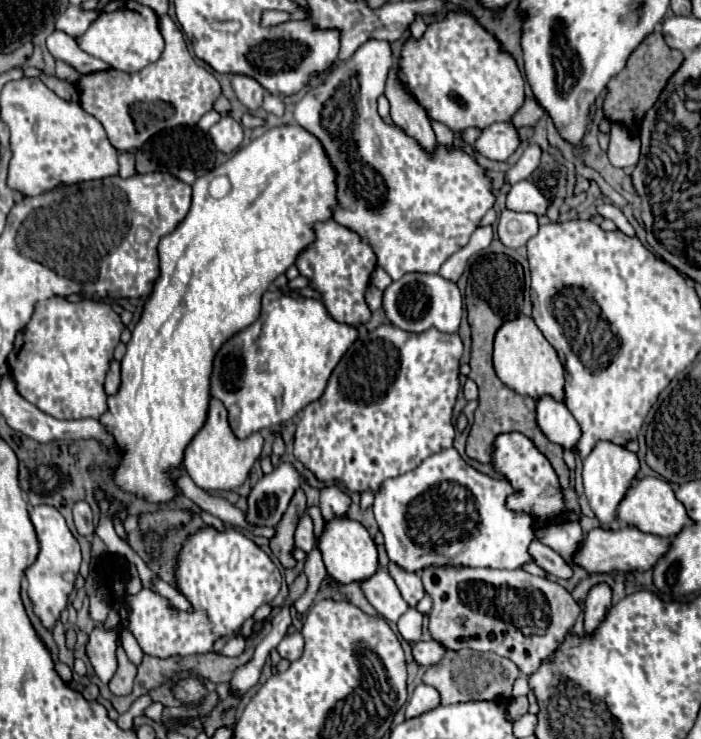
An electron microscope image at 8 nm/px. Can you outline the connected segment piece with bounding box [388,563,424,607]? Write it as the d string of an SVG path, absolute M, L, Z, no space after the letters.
M390 563L388 573L394 577L394 581L396 581L404 601L410 607L416 607L418 601L424 597L424 587L422 587L422 581L418 579L418 575L416 573L406 573L398 565L394 565L394 563Z

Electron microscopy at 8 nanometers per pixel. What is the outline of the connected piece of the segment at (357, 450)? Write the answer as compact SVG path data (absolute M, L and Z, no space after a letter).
M388 323L388 325L376 327L374 331L362 331L360 337L352 343L352 347L344 353L344 357L340 359L336 369L332 371L332 377L330 377L322 397L318 401L310 403L302 411L302 417L300 417L300 423L298 423L298 429L296 429L296 439L294 439L294 455L296 455L296 459L302 461L310 471L314 471L318 479L322 479L326 483L340 483L348 491L362 493L366 489L378 491L378 487L382 485L384 479L404 475L404 473L416 469L426 457L430 457L430 455L434 455L434 453L438 453L442 449L452 447L452 441L454 441L452 407L454 407L454 401L456 401L456 395L458 395L458 389L460 389L460 381L458 381L460 357L462 357L462 339L456 333L442 333L442 331L434 329L434 327L430 327L424 333L410 333L410 331L404 331L404 329Z

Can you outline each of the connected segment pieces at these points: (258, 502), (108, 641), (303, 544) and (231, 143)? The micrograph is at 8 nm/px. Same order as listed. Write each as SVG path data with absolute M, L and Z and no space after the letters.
M280 463L280 467L276 467L270 475L264 475L250 491L248 495L248 509L246 509L246 521L254 527L274 527L280 517L284 515L290 497L294 495L294 491L300 487L300 475L296 473L296 469L290 463Z
M96 627L88 639L88 657L94 665L96 675L104 683L108 683L110 675L114 675L114 667L116 667L114 651L116 651L116 633Z
M308 513L302 515L302 519L296 525L296 533L294 533L294 547L302 549L306 553L310 553L316 545L316 537L314 537L314 529L312 529L312 519Z
M222 115L222 119L210 127L210 137L214 145L224 153L234 153L244 139L242 125L232 115Z

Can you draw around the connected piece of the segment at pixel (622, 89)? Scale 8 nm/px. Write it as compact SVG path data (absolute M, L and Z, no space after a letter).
M656 31L648 35L630 55L626 67L608 83L608 95L604 101L604 115L610 121L618 121L626 125L628 129L638 129L638 123L642 121L642 115L654 105L654 99L658 99L662 87L666 85L666 79L680 67L684 55L676 49L670 49L662 35Z

